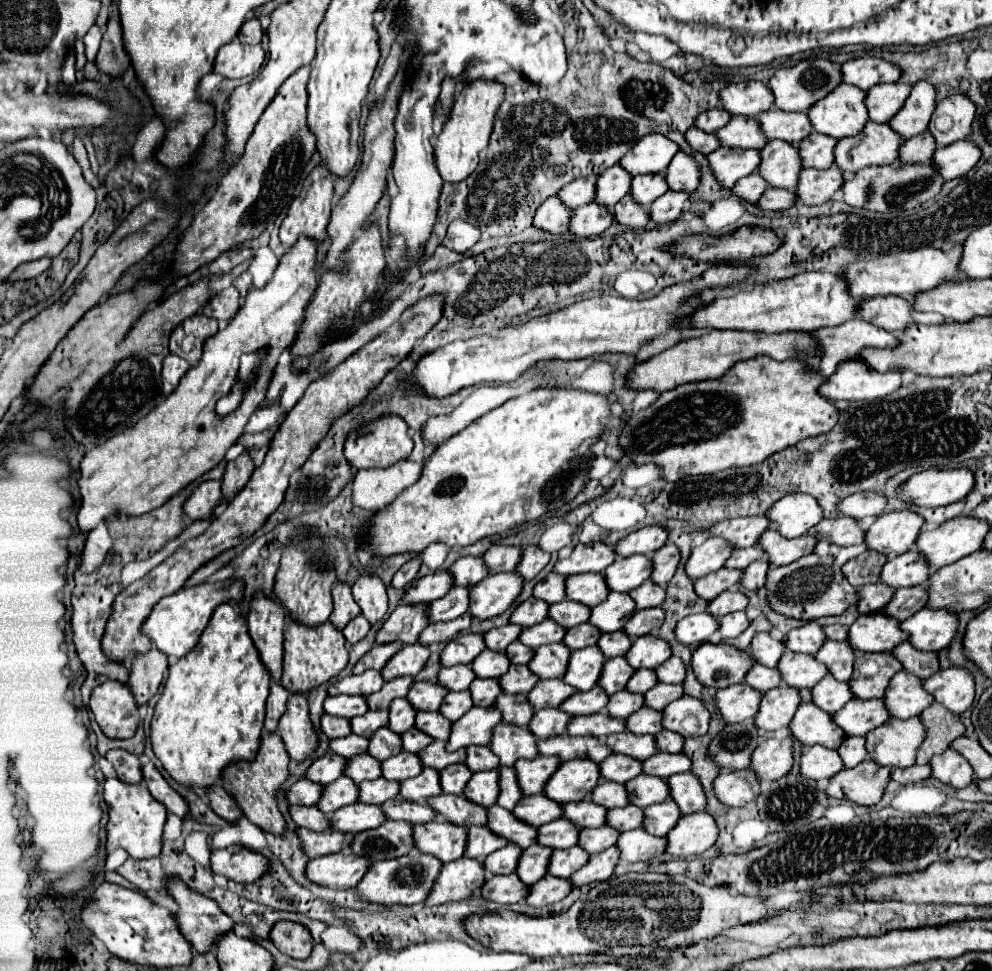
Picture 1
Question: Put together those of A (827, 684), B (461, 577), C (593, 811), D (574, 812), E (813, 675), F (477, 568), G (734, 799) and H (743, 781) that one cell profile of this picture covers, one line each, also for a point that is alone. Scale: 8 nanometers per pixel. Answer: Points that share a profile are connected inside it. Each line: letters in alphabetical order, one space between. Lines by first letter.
A
B F
C D
E
G H

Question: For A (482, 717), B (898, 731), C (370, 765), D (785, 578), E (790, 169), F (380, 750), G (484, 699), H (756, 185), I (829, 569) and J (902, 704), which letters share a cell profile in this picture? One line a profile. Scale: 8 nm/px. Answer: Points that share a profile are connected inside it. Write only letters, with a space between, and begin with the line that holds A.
A
B
C
D I
E
F
G
H
J

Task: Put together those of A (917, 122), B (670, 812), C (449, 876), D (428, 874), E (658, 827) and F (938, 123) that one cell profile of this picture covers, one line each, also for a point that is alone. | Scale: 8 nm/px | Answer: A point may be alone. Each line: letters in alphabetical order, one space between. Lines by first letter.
A
B E
C
D
F

